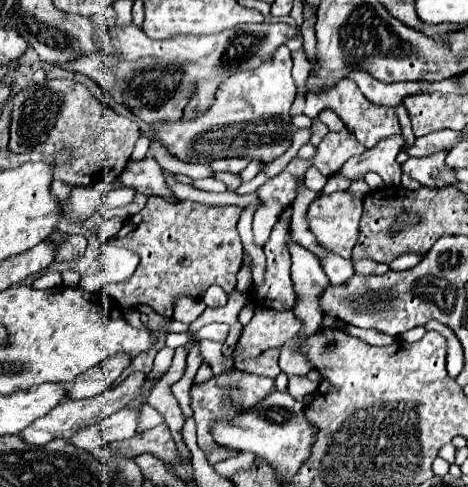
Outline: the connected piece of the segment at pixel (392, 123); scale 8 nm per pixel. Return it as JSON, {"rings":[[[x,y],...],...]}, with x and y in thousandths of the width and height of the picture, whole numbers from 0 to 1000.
{"rings":[[[733,162],[733,166],[720,166],[716,175],[703,175],[694,179],[690,187],[665,187],[656,191],[656,203],[652,203],[652,236],[660,240],[677,240],[690,224],[712,224],[737,253],[737,261],[788,306],[797,298],[806,298],[814,285],[823,281],[835,281],[835,277],[848,277],[857,273],[857,257],[853,257],[853,244],[840,228],[840,220],[818,220],[818,216],[797,216],[788,211],[776,191],[763,183],[763,175],[746,162]]]}

